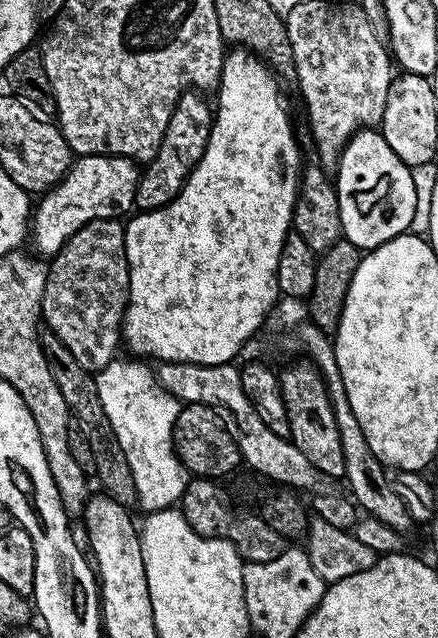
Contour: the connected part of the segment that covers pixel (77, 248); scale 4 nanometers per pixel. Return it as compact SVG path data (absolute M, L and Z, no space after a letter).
M98 219L77 229L77 233L73 233L73 237L69 237L66 245L50 260L41 315L46 326L65 345L65 349L77 357L77 362L87 371L98 373L116 358L118 351L115 350L121 347L121 328L128 297L129 265L125 253L124 224L117 219Z

